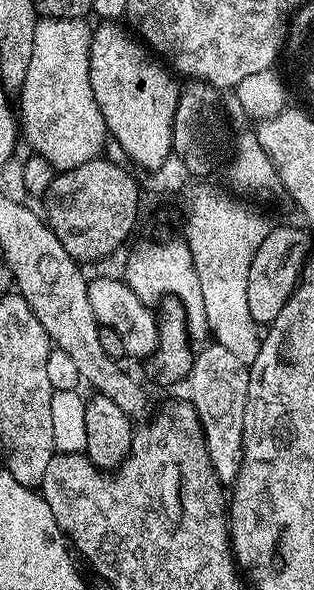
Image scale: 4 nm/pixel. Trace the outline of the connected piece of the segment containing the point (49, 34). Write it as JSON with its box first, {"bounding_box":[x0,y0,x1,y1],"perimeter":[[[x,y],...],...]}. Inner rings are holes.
{"bounding_box":[18,17,110,171],"perimeter":[[[46,17],[37,20],[34,27],[34,51],[30,54],[30,67],[26,70],[26,79],[18,90],[18,125],[22,130],[22,141],[32,148],[37,157],[49,162],[53,170],[63,171],[82,167],[82,163],[93,161],[105,151],[104,140],[110,134],[102,119],[102,111],[94,99],[94,87],[90,87],[90,43],[93,26],[87,20],[71,17]]]}

